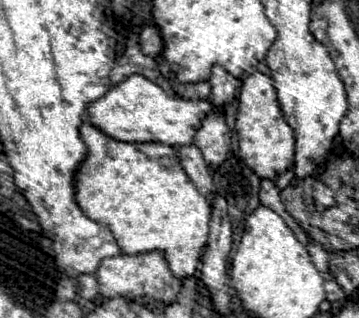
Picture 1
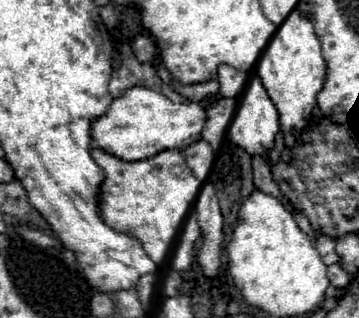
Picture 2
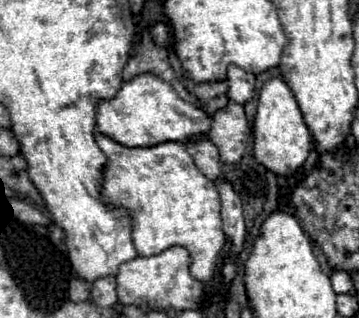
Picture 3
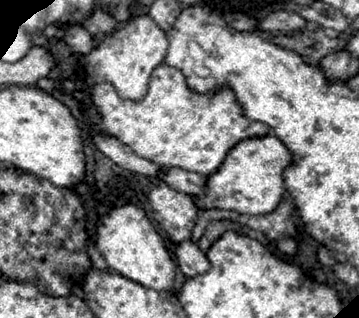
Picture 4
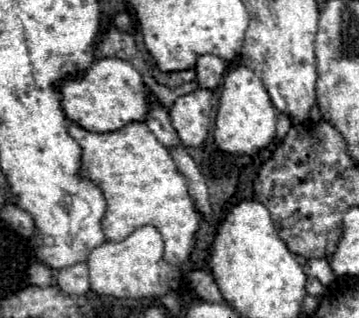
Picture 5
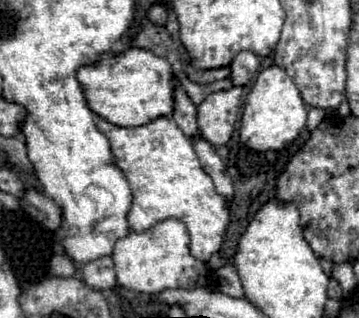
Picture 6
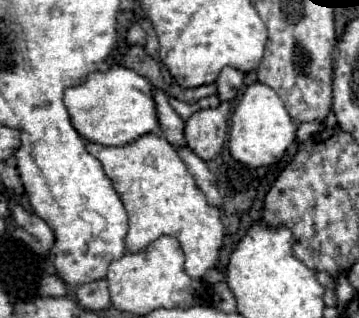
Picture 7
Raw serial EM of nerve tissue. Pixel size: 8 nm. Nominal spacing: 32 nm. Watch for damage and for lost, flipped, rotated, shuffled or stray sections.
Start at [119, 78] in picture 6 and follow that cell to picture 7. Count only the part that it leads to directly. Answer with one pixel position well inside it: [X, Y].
[113, 108]

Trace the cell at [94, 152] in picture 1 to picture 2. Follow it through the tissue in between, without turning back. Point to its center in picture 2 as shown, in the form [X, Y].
[159, 205]

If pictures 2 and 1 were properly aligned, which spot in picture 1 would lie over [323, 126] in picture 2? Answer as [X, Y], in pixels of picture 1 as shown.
[339, 155]

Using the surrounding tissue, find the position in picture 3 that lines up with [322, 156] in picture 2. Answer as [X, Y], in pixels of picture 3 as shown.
[349, 185]

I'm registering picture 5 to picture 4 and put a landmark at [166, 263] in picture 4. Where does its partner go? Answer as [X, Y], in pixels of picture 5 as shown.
[230, 84]

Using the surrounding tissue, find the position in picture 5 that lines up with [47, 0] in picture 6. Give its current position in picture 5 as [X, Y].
[20, 15]

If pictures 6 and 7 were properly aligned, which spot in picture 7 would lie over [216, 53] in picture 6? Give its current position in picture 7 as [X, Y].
[198, 70]

